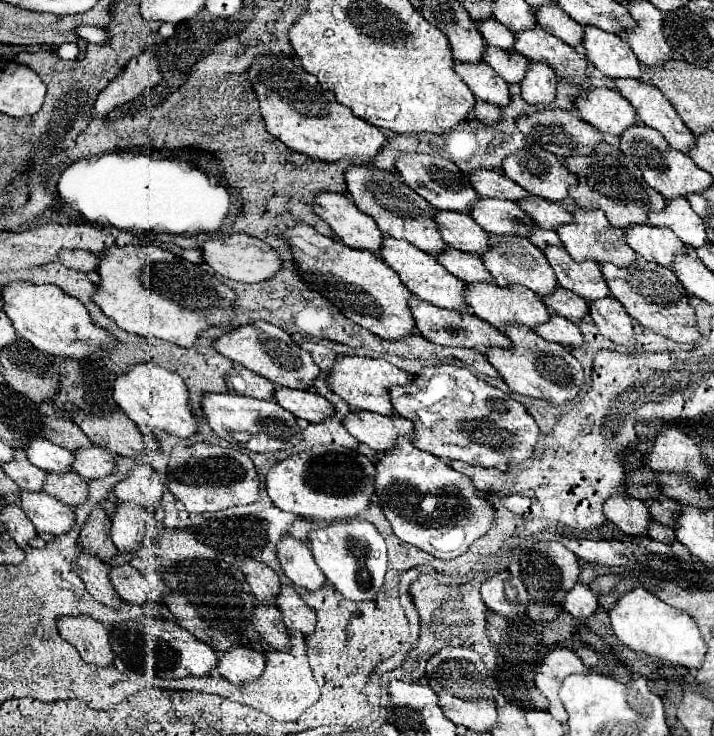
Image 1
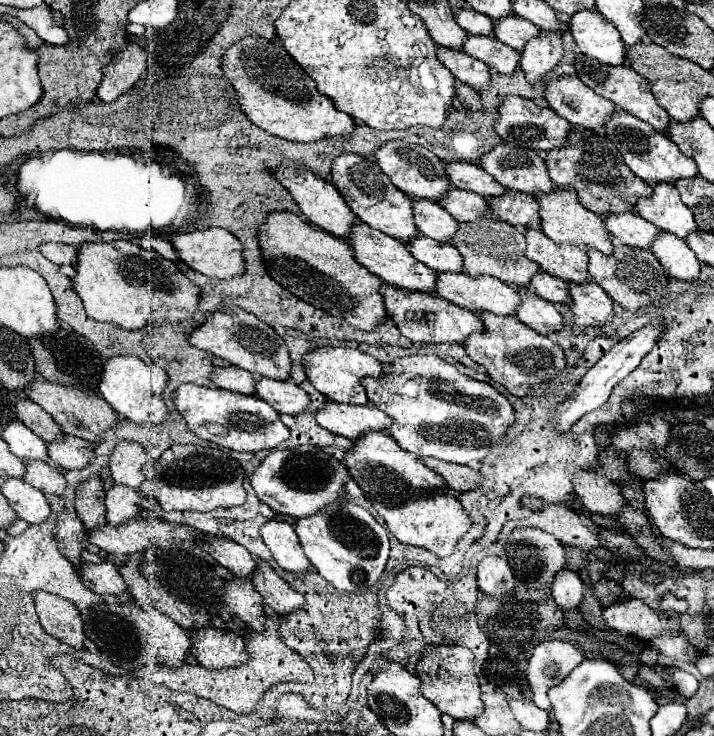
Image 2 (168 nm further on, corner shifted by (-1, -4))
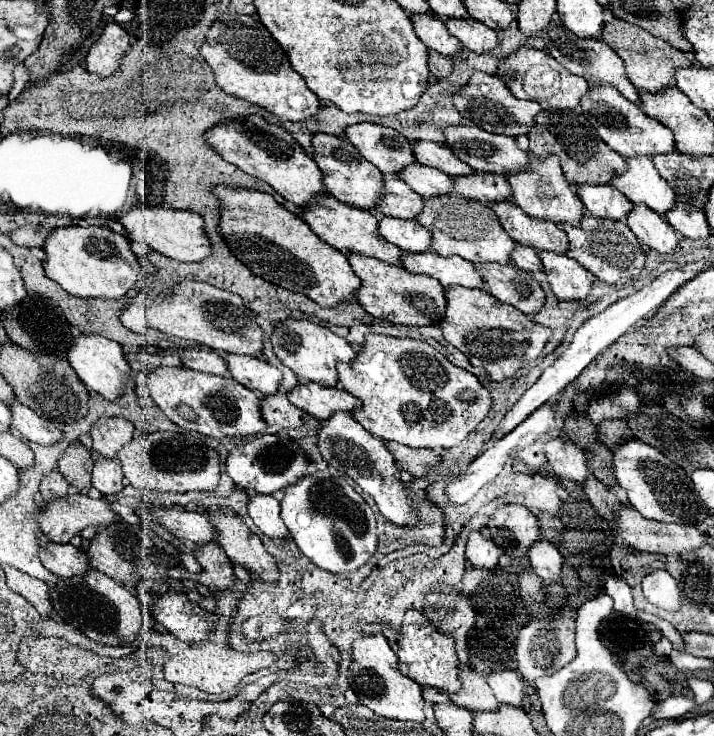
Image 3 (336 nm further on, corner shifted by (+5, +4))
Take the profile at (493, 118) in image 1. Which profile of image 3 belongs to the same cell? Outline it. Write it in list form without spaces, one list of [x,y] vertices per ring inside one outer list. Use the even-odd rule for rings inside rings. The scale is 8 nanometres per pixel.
[[[429,51],[429,69],[437,79],[447,79],[453,73],[453,63],[447,61],[443,55]]]

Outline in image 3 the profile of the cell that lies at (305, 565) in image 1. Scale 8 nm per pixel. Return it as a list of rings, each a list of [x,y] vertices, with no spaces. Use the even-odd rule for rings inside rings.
[[[249,495],[249,515],[269,539],[287,539],[287,527],[279,515],[279,501],[273,495]]]

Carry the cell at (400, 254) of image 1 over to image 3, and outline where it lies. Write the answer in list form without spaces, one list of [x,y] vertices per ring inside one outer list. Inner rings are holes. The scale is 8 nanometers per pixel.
[[[325,193],[319,199],[315,199],[311,207],[301,209],[299,215],[305,219],[305,223],[309,223],[309,227],[313,229],[315,235],[319,235],[325,243],[339,249],[341,253],[359,253],[365,257],[381,259],[383,263],[389,263],[389,265],[401,265],[403,251],[393,247],[393,243],[385,241],[385,237],[381,237],[379,219],[371,211],[361,211],[355,207],[349,207],[347,203],[341,203],[341,201],[333,199],[329,193]]]

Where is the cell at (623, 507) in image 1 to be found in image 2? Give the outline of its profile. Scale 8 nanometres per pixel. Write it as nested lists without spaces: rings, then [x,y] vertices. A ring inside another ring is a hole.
[[[579,471],[573,479],[573,489],[583,507],[591,513],[615,515],[625,505],[619,487],[601,473]]]

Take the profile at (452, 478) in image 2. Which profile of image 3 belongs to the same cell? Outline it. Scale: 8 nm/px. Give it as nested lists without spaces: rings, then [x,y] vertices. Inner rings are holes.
[[[389,441],[385,445],[397,459],[399,467],[409,471],[415,477],[425,477],[433,467],[441,465],[441,457],[431,449],[413,449],[413,447],[405,447],[401,443],[389,443]]]

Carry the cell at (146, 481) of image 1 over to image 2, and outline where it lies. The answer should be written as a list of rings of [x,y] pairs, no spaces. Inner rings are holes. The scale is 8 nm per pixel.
[[[119,441],[115,449],[109,455],[109,469],[119,485],[133,487],[141,491],[141,483],[145,479],[145,465],[149,463],[149,457],[141,443],[137,441]]]

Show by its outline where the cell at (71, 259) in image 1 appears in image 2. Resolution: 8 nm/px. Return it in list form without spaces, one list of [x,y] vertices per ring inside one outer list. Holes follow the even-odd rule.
[[[47,243],[47,245],[39,245],[39,251],[43,253],[43,257],[53,261],[55,265],[75,265],[77,263],[77,249],[71,245]]]

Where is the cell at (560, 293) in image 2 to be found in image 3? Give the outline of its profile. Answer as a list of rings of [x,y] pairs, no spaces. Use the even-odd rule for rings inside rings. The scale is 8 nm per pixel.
[[[517,245],[517,251],[513,253],[513,263],[527,271],[527,273],[543,273],[543,263],[541,263],[541,257],[539,257],[539,251],[533,249],[533,247],[523,247],[523,245]]]

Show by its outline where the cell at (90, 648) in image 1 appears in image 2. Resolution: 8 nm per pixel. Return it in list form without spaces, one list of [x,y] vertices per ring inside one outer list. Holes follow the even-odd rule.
[[[33,591],[33,599],[43,629],[55,639],[75,649],[81,649],[85,641],[85,633],[77,607],[71,601],[51,595],[47,591]]]

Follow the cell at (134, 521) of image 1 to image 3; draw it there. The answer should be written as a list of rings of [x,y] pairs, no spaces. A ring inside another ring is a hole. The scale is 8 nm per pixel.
[[[99,457],[93,467],[93,487],[101,495],[113,495],[123,489],[123,471],[121,465],[113,459]]]

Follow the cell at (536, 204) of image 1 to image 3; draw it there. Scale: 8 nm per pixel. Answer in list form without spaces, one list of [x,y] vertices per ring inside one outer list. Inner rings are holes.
[[[475,171],[473,177],[461,177],[453,181],[455,193],[481,201],[483,205],[493,205],[499,201],[509,201],[511,199],[511,185],[503,175],[489,175]]]

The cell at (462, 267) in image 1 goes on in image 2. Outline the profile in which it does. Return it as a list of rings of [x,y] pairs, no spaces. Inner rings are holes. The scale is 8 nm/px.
[[[417,235],[405,243],[407,251],[421,263],[425,263],[433,271],[451,271],[459,273],[463,269],[463,259],[459,251],[449,243],[439,243],[435,239],[427,239],[425,235]]]

